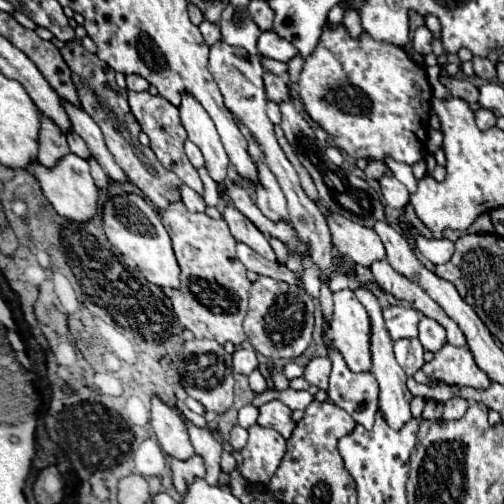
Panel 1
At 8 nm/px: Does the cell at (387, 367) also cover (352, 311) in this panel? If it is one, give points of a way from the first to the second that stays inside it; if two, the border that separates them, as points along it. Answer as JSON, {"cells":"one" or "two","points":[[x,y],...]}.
{"cells":"two","points":[[355,292],[360,303],[366,308],[370,316],[372,326],[372,372]]}

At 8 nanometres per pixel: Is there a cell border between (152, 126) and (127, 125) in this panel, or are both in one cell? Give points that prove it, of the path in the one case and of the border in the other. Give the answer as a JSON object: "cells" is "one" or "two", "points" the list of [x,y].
{"cells":"two","points":[[129,91],[128,101],[130,104],[130,109],[132,110],[132,113],[134,114],[136,121],[138,121],[138,123],[140,124],[141,132]]}

